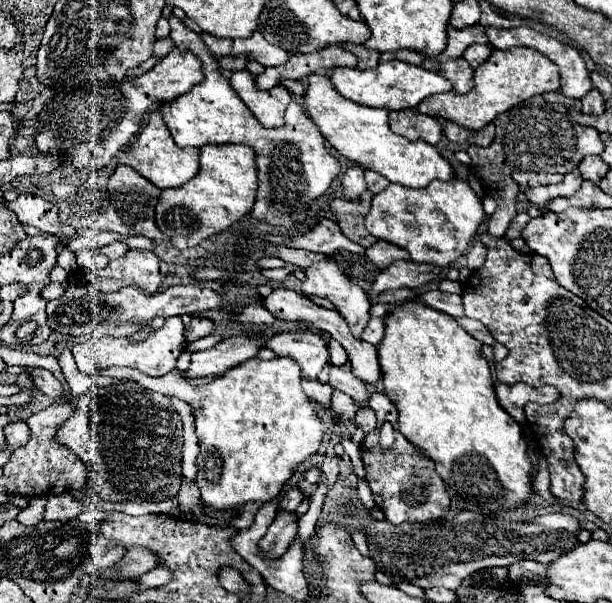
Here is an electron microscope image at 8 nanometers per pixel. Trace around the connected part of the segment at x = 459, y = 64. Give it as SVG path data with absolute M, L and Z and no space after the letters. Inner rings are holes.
M463 58L433 64L433 68L453 84L455 94L467 94L473 88L473 68Z

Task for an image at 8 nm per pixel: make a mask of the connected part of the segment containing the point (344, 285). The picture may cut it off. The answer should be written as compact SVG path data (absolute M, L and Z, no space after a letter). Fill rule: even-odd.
M337 258L327 260L327 262L321 262L321 264L313 264L311 268L305 270L307 280L303 282L301 290L303 290L305 296L321 296L321 298L331 300L331 302L335 304L337 312L339 312L339 314L345 318L345 322L351 326L351 334L353 334L355 338L361 338L361 332L365 330L365 324L367 324L369 318L371 318L371 314L369 314L371 302L369 302L367 294L349 278L349 272L345 270L345 266L347 266L347 262L337 260Z

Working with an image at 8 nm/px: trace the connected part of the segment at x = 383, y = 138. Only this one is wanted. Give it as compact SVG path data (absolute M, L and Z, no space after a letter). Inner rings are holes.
M323 74L309 76L309 86L305 90L305 110L339 154L365 170L385 176L393 184L401 184L405 188L425 188L431 180L455 180L453 166L437 152L435 146L425 144L425 140L411 142L393 134L389 128L387 108L369 108L353 100L345 100Z

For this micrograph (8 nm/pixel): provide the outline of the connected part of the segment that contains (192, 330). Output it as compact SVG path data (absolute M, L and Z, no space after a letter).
M195 316L191 320L191 326L187 328L187 342L191 340L197 340L197 338L203 338L203 336L209 336L209 332L213 330L213 322L207 320L207 318L201 318L201 316Z

